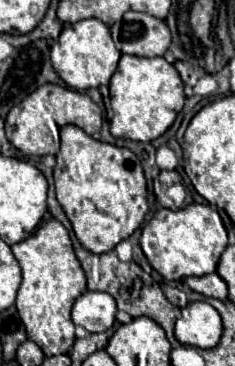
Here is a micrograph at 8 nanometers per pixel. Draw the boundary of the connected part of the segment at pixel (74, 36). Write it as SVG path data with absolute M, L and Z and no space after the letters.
M86 18L76 24L68 24L60 38L50 48L50 60L58 76L74 90L88 90L88 88L98 88L102 84L109 84L118 60L120 52L112 42L110 30L104 22L98 18Z

